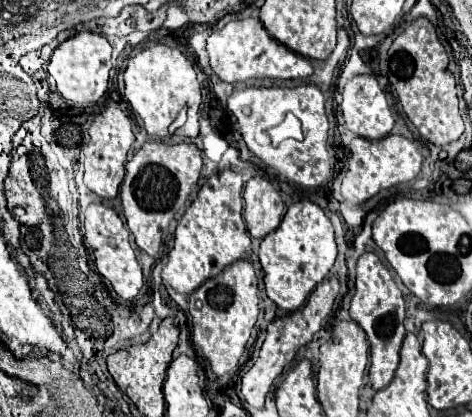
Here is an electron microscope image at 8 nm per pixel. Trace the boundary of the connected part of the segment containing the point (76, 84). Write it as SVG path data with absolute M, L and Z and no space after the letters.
M80 31L74 37L66 39L52 55L48 63L48 73L56 79L58 91L66 101L72 101L74 105L86 107L96 103L108 89L108 75L110 75L110 53L112 47L106 41L106 37L90 31Z

